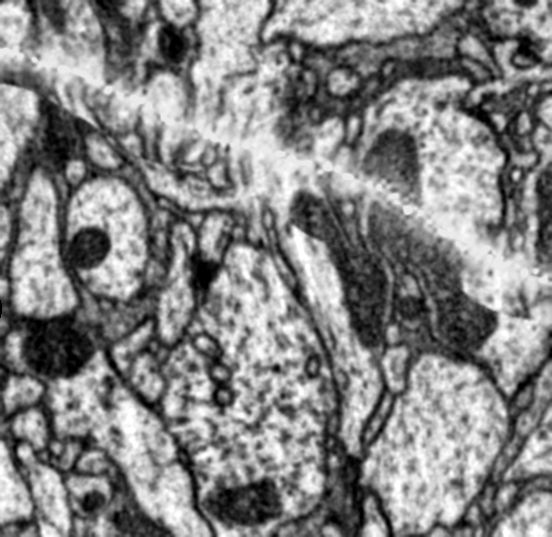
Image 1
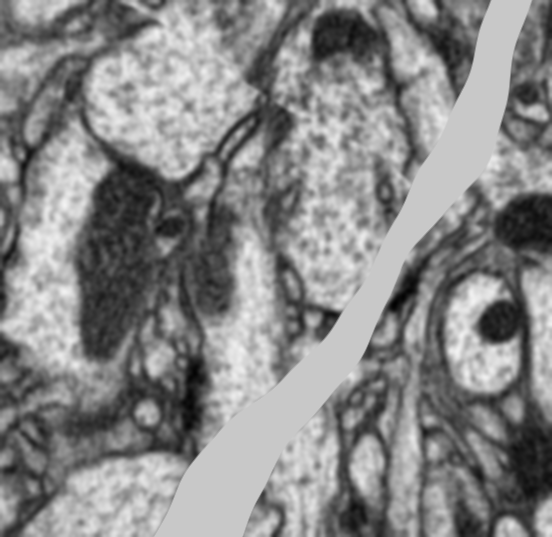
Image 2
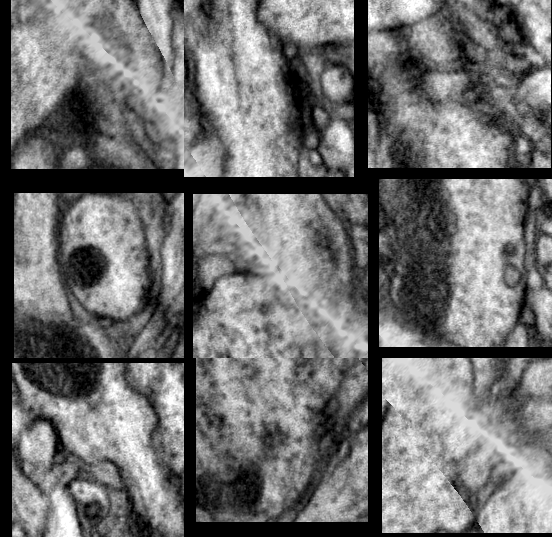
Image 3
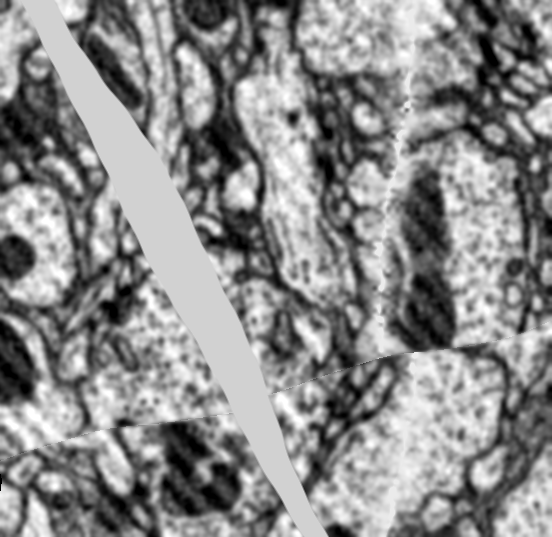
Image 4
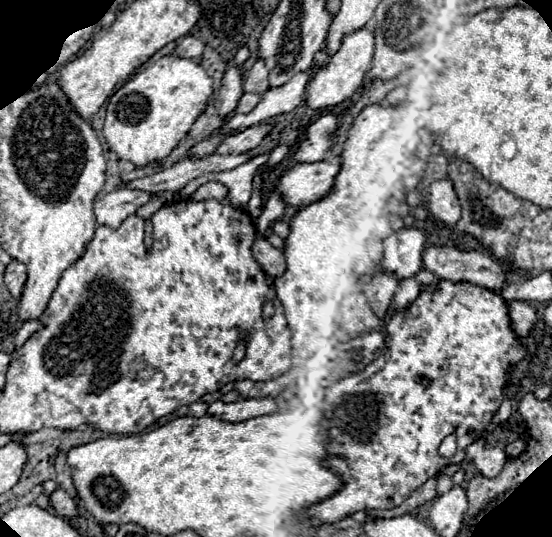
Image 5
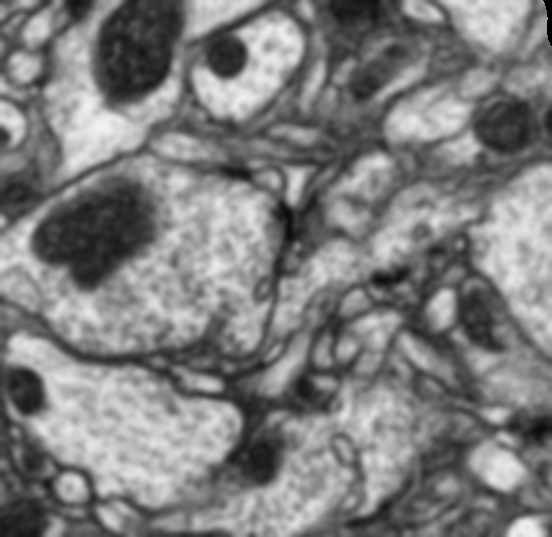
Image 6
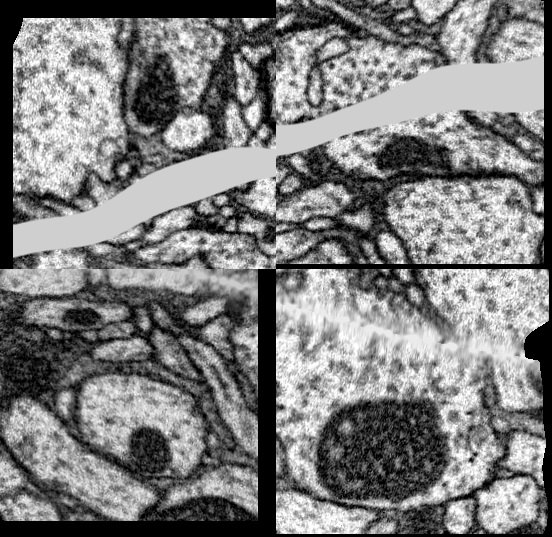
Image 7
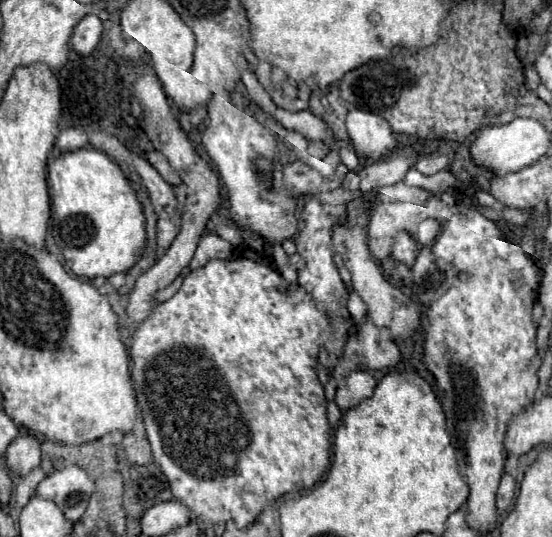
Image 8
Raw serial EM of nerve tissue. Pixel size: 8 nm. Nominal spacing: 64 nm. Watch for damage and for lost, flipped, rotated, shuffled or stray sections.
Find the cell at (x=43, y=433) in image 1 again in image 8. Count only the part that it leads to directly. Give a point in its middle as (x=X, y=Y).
(x=24, y=456)

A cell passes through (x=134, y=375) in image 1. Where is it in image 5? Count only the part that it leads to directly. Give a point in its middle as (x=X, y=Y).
(x=109, y=211)

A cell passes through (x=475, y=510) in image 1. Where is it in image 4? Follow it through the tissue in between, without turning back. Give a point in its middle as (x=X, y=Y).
(x=464, y=507)

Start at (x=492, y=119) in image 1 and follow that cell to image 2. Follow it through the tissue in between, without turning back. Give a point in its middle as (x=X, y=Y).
(x=8, y=370)

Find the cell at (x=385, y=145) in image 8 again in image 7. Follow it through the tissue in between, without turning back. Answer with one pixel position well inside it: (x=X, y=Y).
(x=189, y=131)

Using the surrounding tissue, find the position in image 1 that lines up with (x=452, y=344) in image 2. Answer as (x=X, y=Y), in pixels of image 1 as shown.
(x=138, y=221)

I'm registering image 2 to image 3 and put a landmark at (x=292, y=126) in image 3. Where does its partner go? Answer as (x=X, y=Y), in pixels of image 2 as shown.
(x=198, y=378)

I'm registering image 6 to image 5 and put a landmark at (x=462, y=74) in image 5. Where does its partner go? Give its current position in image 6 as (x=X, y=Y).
(x=523, y=204)

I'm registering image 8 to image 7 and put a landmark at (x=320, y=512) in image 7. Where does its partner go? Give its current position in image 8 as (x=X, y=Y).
(x=119, y=382)

